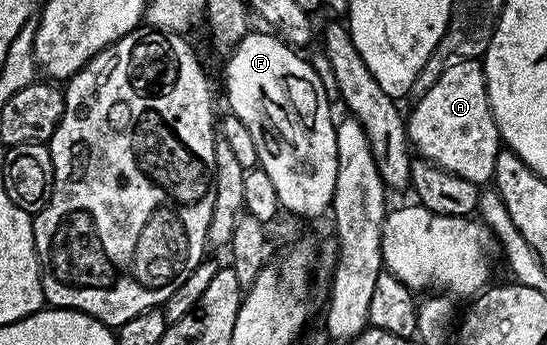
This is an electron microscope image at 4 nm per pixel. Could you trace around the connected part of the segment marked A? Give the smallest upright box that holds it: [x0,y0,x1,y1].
[406,60,501,185]

